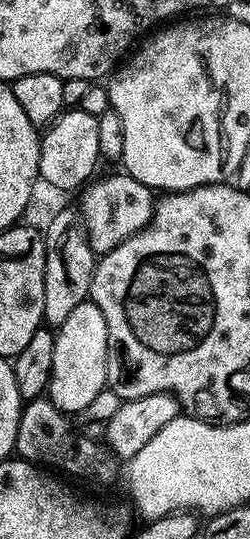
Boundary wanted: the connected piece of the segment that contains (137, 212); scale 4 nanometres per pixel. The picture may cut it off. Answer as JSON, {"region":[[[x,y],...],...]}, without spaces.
{"region":[[[118,172],[99,178],[90,181],[79,194],[79,213],[87,227],[89,246],[97,256],[111,252],[111,248],[119,248],[123,240],[135,236],[135,232],[143,229],[151,220],[155,205],[154,191],[139,184],[139,180],[130,174]]]}

